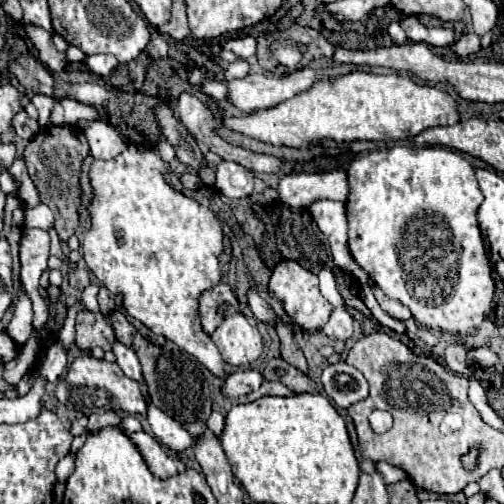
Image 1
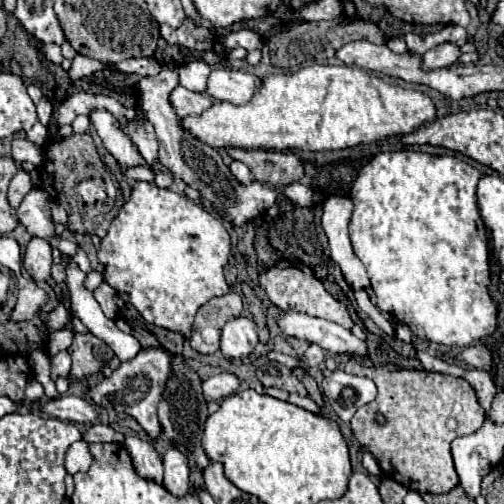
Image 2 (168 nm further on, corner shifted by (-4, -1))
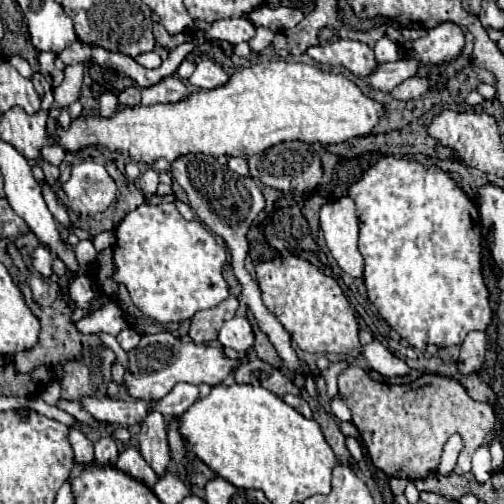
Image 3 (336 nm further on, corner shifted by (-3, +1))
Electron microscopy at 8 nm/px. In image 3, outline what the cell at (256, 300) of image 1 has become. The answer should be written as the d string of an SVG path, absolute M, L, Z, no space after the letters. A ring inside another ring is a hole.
M372 340L370 344L364 344L362 346L362 356L364 356L366 364L372 370L380 372L382 376L404 376L410 370L404 360L400 360L398 356L394 356L378 340Z

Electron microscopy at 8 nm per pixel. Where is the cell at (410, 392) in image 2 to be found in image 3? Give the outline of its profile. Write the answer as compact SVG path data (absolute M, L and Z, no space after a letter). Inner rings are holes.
M350 366L338 376L338 388L346 396L346 404L352 410L352 424L358 428L374 466L394 478L414 482L434 474L450 434L460 434L464 444L454 473L468 473L474 452L484 442L496 438L492 406L472 400L466 388L450 376L424 374L416 382L400 386L372 380L358 366Z

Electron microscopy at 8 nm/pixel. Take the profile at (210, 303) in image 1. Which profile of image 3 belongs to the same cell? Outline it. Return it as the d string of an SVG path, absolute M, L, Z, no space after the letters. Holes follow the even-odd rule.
M232 294L226 300L222 300L218 306L200 310L190 318L190 338L196 344L210 344L218 338L218 332L222 324L232 318L238 310L238 298Z

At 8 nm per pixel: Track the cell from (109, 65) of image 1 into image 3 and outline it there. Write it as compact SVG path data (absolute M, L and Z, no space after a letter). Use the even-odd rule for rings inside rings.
M146 52L142 56L136 56L134 60L144 68L158 68L162 64L162 58L158 56L158 52Z

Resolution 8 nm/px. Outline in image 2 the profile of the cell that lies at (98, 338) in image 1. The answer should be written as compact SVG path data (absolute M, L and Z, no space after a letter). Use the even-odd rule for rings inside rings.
M75 334L73 344L67 348L73 358L69 374L71 380L83 380L87 376L97 376L101 372L101 362L93 352L93 340L97 340L93 334Z

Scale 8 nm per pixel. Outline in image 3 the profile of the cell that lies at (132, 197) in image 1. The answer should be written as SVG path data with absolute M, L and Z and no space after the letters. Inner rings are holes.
M174 202L162 204L140 204L128 212L116 226L114 242L114 282L124 284L130 292L134 306L154 318L156 322L184 322L196 310L212 308L214 302L228 298L228 284L222 278L222 266L226 264L226 248L216 242L214 234L200 220L184 220Z

